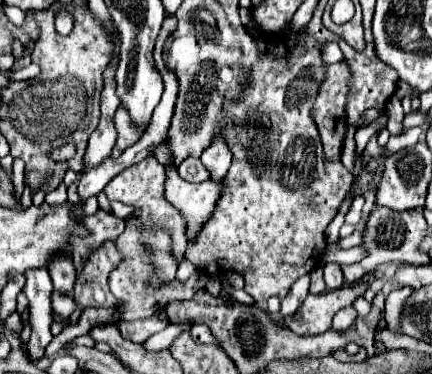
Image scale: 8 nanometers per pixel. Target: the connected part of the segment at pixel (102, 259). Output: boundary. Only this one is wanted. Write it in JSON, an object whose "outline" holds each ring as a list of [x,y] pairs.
{"outline":[[[105,241],[95,253],[91,253],[89,261],[85,263],[83,273],[77,277],[73,299],[75,303],[85,307],[113,307],[117,309],[121,303],[111,295],[107,277],[109,273],[123,261],[123,255],[119,253],[115,241]]]}

